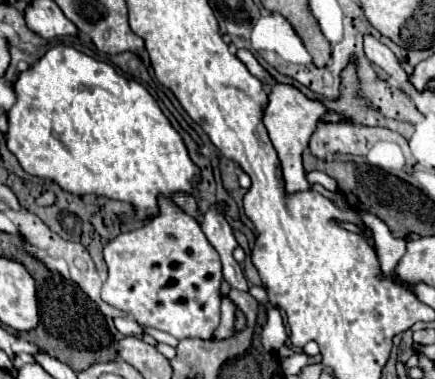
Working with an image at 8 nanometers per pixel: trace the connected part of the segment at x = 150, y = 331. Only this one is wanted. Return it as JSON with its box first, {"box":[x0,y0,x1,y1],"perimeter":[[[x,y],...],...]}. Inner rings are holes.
{"box":[143,327,177,345],"perimeter":[[[143,327],[143,331],[145,331],[147,335],[151,335],[153,339],[157,339],[159,343],[167,343],[167,345],[177,345],[177,339],[175,339],[175,337],[171,337],[169,333],[157,331],[157,329],[153,329],[153,327]]]}

